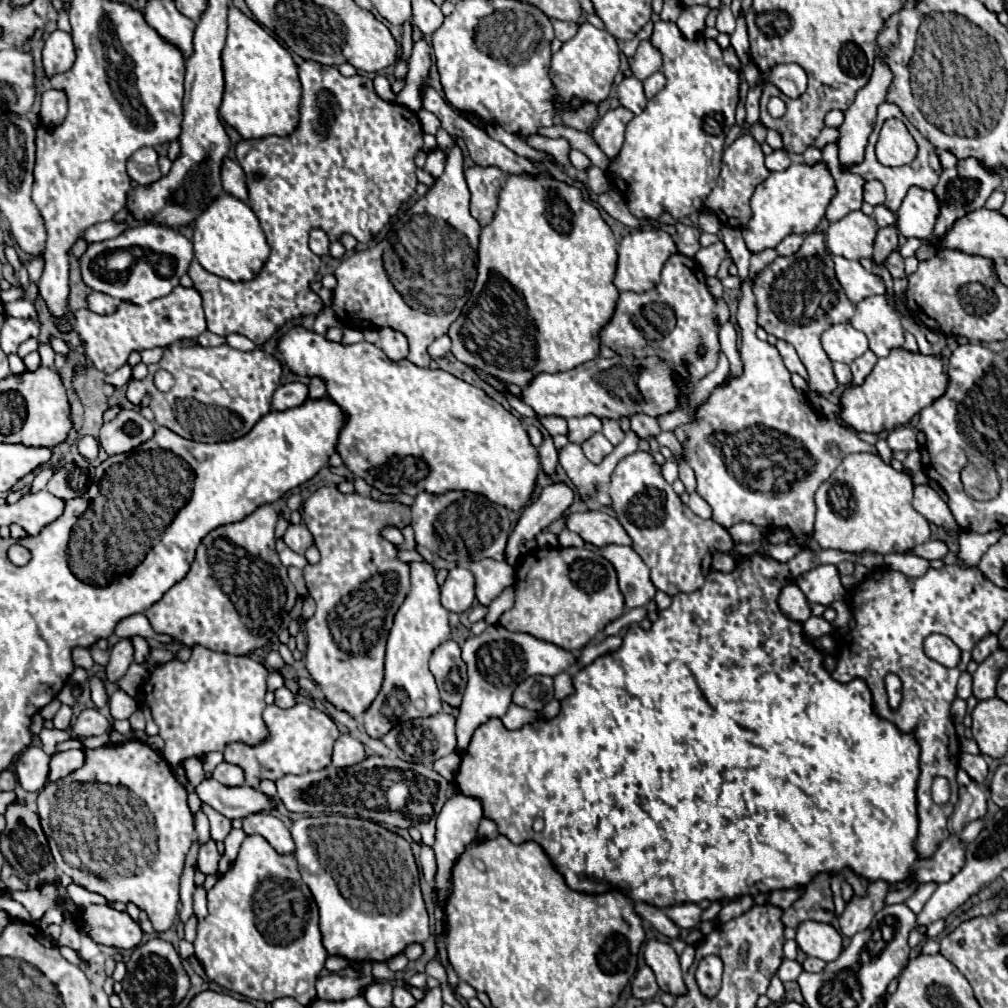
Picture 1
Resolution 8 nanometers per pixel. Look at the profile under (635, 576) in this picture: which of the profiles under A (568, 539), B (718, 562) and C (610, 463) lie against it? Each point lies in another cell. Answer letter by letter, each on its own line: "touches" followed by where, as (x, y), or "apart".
A: apart
B: apart
C: apart

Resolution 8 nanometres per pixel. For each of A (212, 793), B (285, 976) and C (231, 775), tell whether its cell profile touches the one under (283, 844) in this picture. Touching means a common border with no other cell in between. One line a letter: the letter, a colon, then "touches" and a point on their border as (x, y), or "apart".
A: touches (256, 813)
B: touches (269, 843)
C: apart

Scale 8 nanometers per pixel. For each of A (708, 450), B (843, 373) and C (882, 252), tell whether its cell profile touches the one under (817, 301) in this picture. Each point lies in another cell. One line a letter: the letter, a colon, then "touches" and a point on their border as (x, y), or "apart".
A: touches (756, 303)
B: touches (834, 373)
C: apart

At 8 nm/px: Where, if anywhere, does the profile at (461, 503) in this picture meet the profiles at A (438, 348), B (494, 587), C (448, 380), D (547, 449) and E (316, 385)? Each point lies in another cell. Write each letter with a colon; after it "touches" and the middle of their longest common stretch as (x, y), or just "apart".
A: apart
B: touches (486, 557)
C: touches (467, 491)
D: apart
E: apart

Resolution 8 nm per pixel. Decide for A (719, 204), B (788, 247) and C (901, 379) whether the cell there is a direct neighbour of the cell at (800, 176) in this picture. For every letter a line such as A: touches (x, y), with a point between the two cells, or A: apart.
A: touches (749, 201)
B: touches (788, 235)
C: apart

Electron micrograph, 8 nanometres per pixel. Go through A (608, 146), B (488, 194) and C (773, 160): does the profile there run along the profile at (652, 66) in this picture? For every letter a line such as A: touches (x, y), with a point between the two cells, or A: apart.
A: apart
B: apart
C: apart

